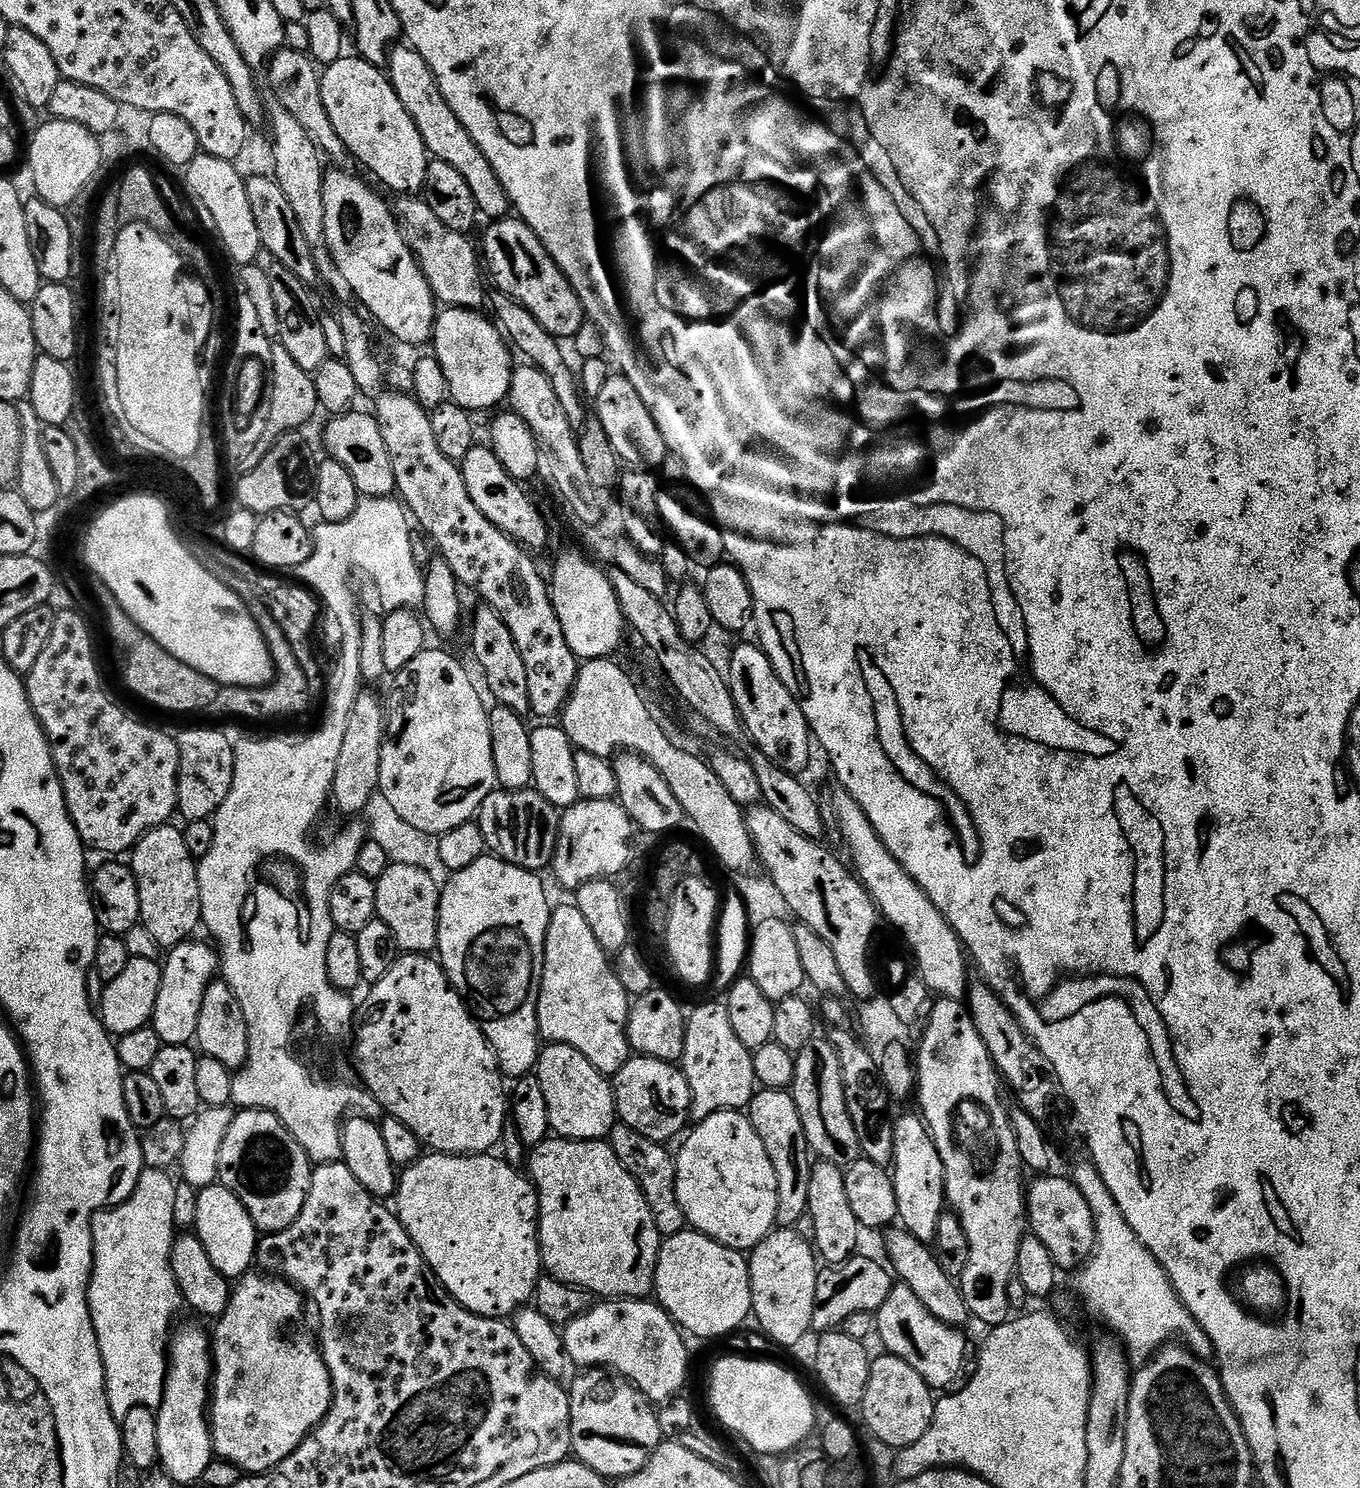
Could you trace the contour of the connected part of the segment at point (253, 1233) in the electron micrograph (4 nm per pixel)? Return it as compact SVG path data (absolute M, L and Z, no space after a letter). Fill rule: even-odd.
M215 1182L208 1188L199 1189L196 1196L196 1228L194 1234L206 1246L206 1254L210 1254L210 1262L214 1262L214 1270L222 1274L229 1282L239 1281L241 1276L249 1275L256 1258L258 1229L250 1218L246 1206L226 1190L226 1186Z

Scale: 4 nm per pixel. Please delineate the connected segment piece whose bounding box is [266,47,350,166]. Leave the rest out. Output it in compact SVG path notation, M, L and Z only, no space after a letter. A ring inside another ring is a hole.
M283 47L275 52L266 65L268 72L268 84L272 87L272 96L275 103L299 122L302 130L310 134L310 138L316 143L317 148L325 157L333 160L333 165L344 166L349 163L350 157L342 138L330 126L330 118L326 118L326 106L322 106L322 90L320 89L320 72L311 56L307 52L296 52L288 47Z

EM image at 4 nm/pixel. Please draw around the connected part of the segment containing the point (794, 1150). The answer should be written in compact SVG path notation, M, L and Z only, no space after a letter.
M764 1088L753 1096L752 1103L746 1109L746 1115L751 1120L754 1130L758 1130L758 1138L762 1138L762 1146L766 1146L770 1162L774 1162L774 1174L778 1174L777 1225L795 1229L798 1218L809 1215L809 1187L814 1165L806 1142L806 1134L802 1130L802 1118L798 1114L798 1106L791 1091L783 1088Z

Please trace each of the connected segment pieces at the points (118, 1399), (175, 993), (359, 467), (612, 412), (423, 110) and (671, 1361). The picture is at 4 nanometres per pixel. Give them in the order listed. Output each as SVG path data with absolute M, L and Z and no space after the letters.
M145 1168L143 1174L138 1178L138 1186L130 1199L122 1202L116 1208L106 1208L103 1212L97 1212L96 1217L92 1219L92 1253L94 1254L94 1262L92 1263L92 1277L88 1283L88 1305L90 1306L90 1314L92 1315L98 1346L102 1354L106 1398L110 1402L112 1417L117 1422L122 1418L126 1418L126 1414L130 1414L130 1410L134 1410L134 1406L146 1406L153 1410L159 1408L164 1397L164 1383L168 1377L168 1342L170 1333L177 1323L176 1315L179 1314L180 1308L182 1309L178 1282L174 1278L174 1270L170 1266L170 1250L172 1249L172 1243L176 1241L178 1229L176 1229L176 1184L168 1176L171 1175L165 1169Z
M193 938L186 944L167 953L168 961L163 961L161 970L161 985L158 987L157 1002L150 1026L166 1044L191 1045L198 1030L198 1014L202 1014L202 998L206 998L206 990L213 983L218 972L218 952L211 943L199 944L199 939Z
M353 410L344 416L329 419L324 428L324 448L331 459L336 460L354 478L354 486L364 498L391 497L396 492L394 470L390 466L390 454L386 454L386 442L378 430L375 415L368 416L361 410Z
M612 374L607 377L605 385L594 399L596 406L596 420L599 431L606 434L610 440L610 446L614 454L620 460L621 465L632 468L656 468L663 469L665 460L670 453L666 442L662 438L656 423L648 408L638 398L638 392L625 376Z
M410 46L404 48L393 47L387 55L386 75L394 88L394 94L398 94L398 102L406 108L406 114L418 128L425 150L431 159L446 162L446 166L454 166L462 178L466 178L466 186L470 186L470 194L474 194L476 211L481 217L489 216L489 221L505 219L509 215L510 205L508 195L498 182L490 162L478 150L478 146L470 138L470 134L458 122L458 118L446 101L442 98L440 88L436 84L434 74L430 66Z
M601 1299L587 1312L563 1325L562 1335L569 1361L575 1367L577 1364L577 1369L611 1370L623 1376L653 1405L667 1405L684 1392L684 1383L688 1380L689 1341L668 1311L651 1299Z

